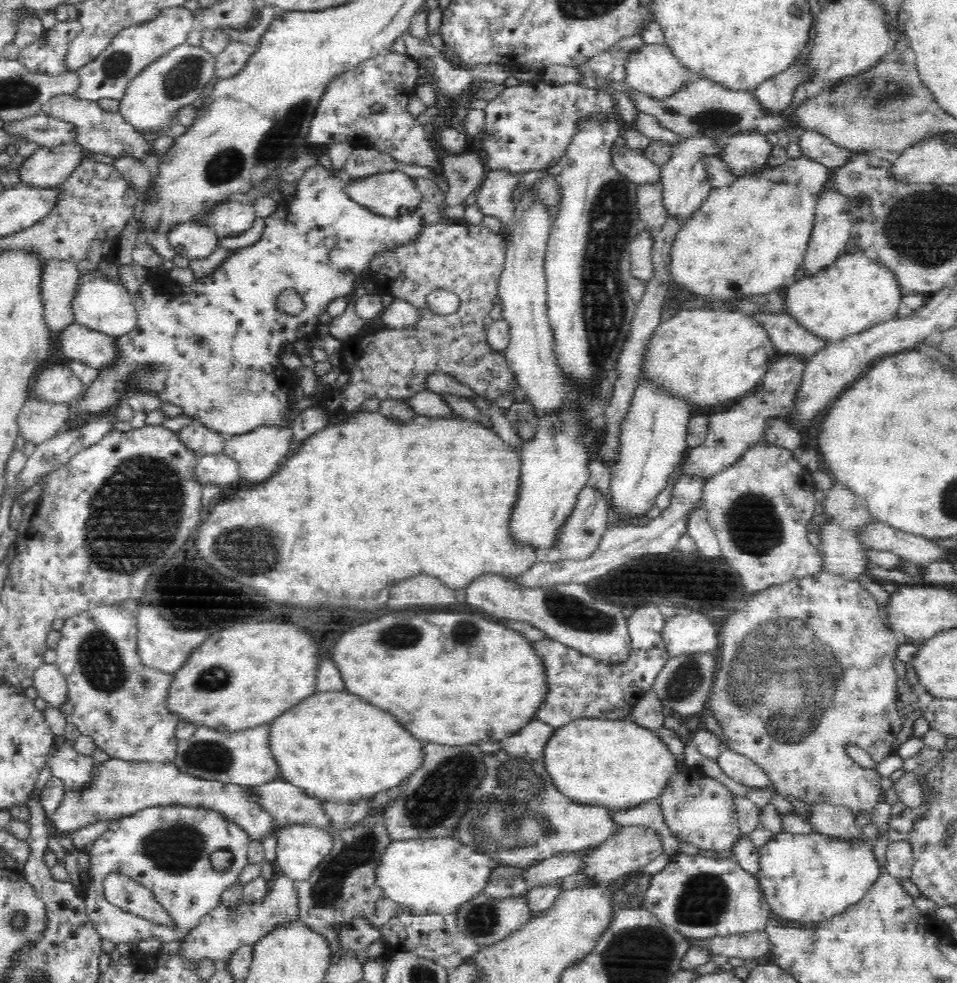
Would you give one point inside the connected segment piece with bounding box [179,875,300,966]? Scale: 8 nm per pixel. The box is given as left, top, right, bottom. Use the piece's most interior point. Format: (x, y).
(220, 932)

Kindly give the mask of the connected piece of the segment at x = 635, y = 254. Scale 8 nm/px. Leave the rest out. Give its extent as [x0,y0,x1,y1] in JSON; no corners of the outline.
[629,232,654,283]

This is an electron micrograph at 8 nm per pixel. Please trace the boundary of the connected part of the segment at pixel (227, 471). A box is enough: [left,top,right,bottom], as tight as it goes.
[194,452,237,486]

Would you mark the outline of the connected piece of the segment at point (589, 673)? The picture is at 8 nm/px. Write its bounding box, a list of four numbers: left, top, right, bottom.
[534,602,670,730]

